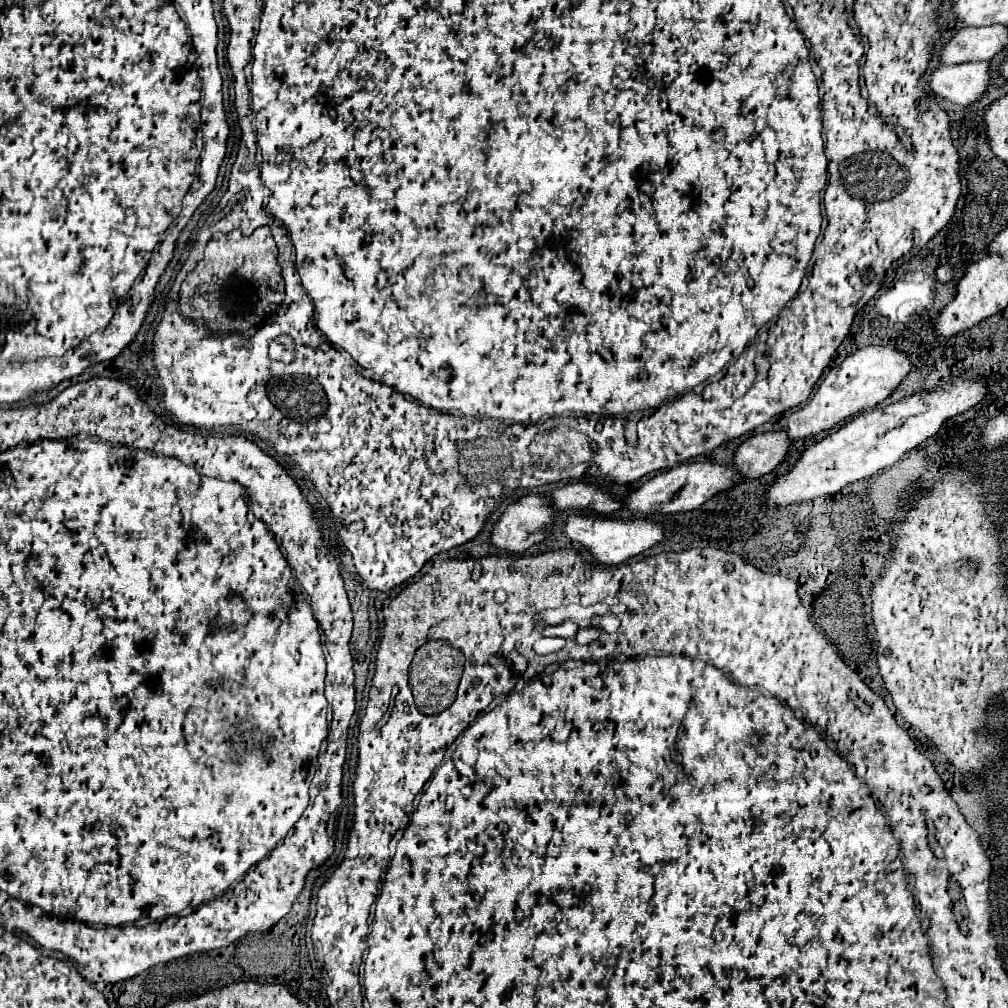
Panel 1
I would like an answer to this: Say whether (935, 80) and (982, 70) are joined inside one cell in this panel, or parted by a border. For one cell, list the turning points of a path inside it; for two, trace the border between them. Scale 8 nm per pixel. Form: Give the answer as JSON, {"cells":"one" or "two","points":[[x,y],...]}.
{"cells":"one","points":[[958,75]]}

